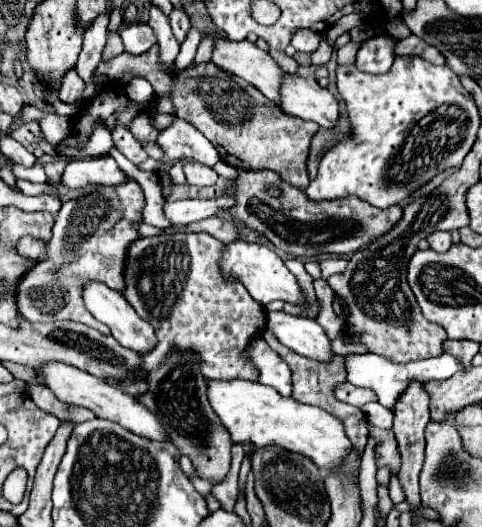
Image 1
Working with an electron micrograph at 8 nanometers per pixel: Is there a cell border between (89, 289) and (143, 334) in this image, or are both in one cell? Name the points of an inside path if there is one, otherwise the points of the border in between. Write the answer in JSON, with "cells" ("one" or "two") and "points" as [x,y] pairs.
{"cells":"one","points":[[136,335]]}

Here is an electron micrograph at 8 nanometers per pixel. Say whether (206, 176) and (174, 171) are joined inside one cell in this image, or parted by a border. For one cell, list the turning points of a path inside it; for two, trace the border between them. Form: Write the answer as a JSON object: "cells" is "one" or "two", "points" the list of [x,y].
{"cells":"two","points":[[188,160],[183,170],[183,173],[184,177],[188,180],[189,184]]}

